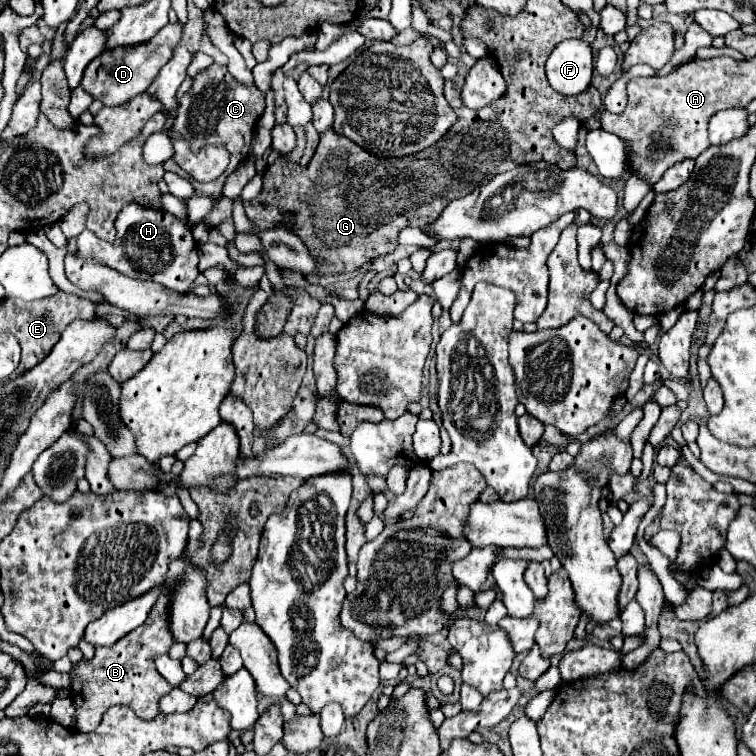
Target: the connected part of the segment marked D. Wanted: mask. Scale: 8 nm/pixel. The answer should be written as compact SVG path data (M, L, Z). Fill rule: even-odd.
M176 22L176 24L166 24L166 28L162 28L146 44L134 44L134 48L114 48L114 52L104 50L86 66L86 72L80 84L88 94L92 94L104 106L124 104L130 98L148 90L148 86L152 84L160 68L172 58L172 52L182 40L182 36L184 36L184 26Z

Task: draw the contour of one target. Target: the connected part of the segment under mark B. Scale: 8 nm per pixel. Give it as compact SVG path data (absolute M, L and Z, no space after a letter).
M164 590L154 604L154 608L148 614L146 624L142 628L134 628L134 632L126 634L118 644L96 648L96 654L92 660L80 660L72 670L72 684L70 684L70 698L76 709L75 729L79 732L92 732L100 724L104 712L110 706L124 704L130 706L140 718L150 720L154 718L158 710L160 696L168 694L172 690L162 676L158 676L158 670L154 668L154 656L166 654L170 646L174 644L174 638L168 632L166 624L166 610L168 610L168 592Z

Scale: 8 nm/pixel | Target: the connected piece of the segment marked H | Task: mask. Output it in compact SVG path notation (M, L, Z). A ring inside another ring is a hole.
M128 204L118 214L116 230L116 242L112 244L96 238L90 230L84 230L76 238L78 248L74 254L82 256L84 260L98 260L100 264L106 264L108 268L130 278L164 284L178 294L190 292L190 286L198 276L198 244L184 220L166 210L152 210L142 208L140 204Z

